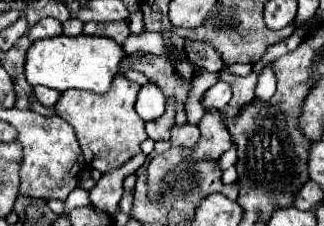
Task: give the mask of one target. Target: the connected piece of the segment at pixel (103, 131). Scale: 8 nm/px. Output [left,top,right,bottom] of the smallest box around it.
[55,76,149,174]

